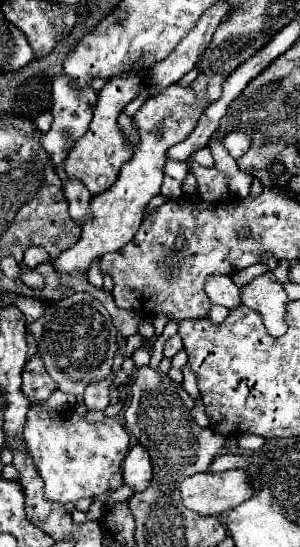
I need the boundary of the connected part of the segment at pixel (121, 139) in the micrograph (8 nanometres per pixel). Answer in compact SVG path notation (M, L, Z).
M147 69L127 71L127 75L115 75L115 79L109 79L103 85L103 89L99 91L99 101L93 111L93 119L91 119L87 133L83 135L83 139L77 141L77 145L65 159L67 175L77 177L89 189L91 195L99 195L99 193L107 191L115 183L123 161L131 159L131 155L133 155L129 141L117 123L117 117L123 111L123 107L127 107L133 99L139 97L139 75L143 75L143 71L147 71Z

